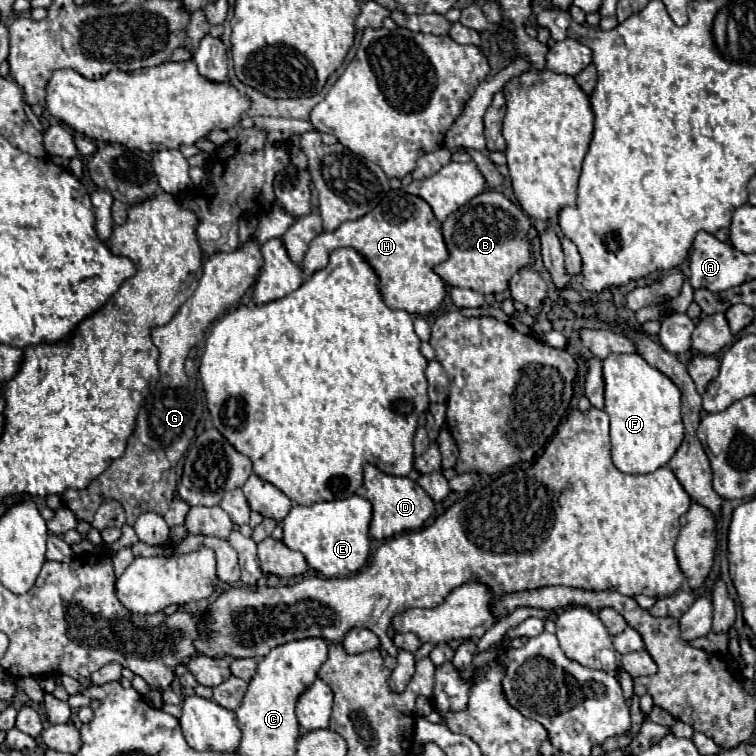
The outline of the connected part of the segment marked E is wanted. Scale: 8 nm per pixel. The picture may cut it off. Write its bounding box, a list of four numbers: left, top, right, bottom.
[282,495,372,577]

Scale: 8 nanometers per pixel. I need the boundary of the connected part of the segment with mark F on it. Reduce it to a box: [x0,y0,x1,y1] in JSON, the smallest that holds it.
[604,353,684,473]

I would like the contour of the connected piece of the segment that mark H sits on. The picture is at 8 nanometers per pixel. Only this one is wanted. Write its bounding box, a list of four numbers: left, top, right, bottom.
[302,189,448,315]

